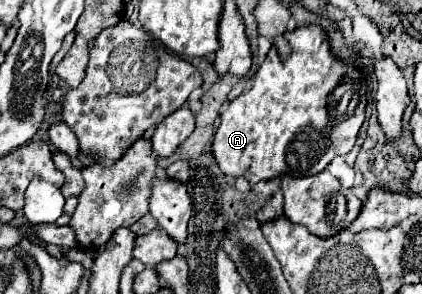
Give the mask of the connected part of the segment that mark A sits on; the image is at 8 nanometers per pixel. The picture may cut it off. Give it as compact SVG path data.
M317 24L301 26L293 32L285 32L285 40L291 46L289 60L281 62L277 50L269 50L265 62L255 74L251 90L231 100L229 108L223 110L213 140L213 156L221 172L233 178L243 176L251 186L261 180L275 180L279 176L303 178L323 172L335 156L343 156L353 148L357 132L365 120L365 78L355 66L343 64L331 54L329 38L323 28Z

